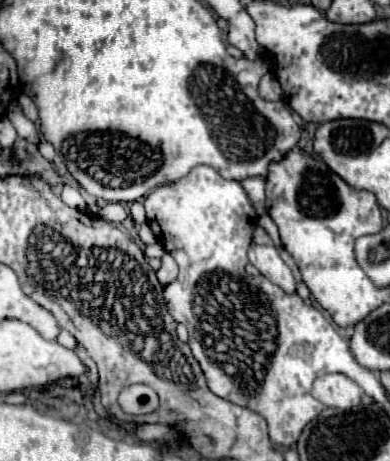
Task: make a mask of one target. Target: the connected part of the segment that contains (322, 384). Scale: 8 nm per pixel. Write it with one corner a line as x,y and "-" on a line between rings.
328,373
320,375
312,385
312,397
322,401
326,407
350,409
360,403
362,389
346,375

